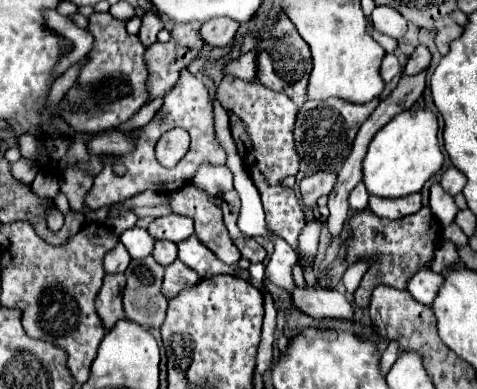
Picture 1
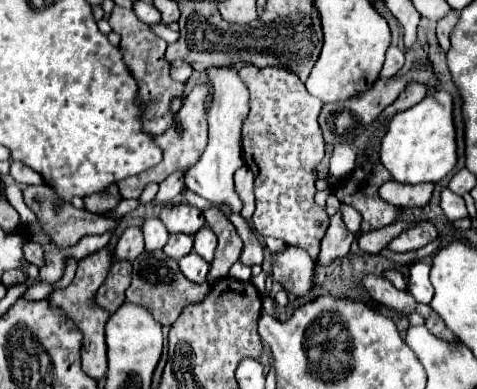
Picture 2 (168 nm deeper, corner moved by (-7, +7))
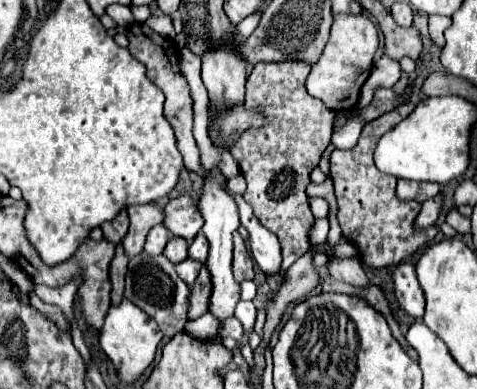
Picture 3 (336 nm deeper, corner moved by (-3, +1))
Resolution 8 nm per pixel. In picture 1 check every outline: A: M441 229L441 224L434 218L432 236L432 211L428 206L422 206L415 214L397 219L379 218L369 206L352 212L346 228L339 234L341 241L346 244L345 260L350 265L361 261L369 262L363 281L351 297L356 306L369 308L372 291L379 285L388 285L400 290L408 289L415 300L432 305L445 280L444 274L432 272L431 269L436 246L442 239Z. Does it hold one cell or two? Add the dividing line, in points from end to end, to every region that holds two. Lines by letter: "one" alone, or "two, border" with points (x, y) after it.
A: two, border (431, 269), (420, 269), (407, 282), (407, 288)

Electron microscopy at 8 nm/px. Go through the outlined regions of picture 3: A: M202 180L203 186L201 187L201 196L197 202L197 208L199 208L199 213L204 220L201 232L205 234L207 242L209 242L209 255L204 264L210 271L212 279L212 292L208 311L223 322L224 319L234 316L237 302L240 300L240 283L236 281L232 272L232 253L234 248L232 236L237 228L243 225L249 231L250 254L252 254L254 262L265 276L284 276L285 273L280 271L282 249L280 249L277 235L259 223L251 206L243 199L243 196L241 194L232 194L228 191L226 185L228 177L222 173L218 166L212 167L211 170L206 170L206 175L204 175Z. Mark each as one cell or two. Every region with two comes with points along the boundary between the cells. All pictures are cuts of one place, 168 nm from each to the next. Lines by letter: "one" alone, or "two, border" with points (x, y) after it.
A: two, border (232, 194), (232, 199), (238, 210), (240, 224)

